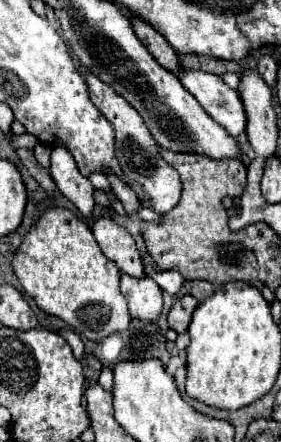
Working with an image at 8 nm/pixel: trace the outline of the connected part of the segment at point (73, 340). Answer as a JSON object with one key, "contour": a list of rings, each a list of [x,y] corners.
{"contour":[[[61,329],[58,332],[70,345],[74,357],[78,359],[79,361],[82,361],[84,359],[84,343],[82,342],[80,336],[69,329]]]}

